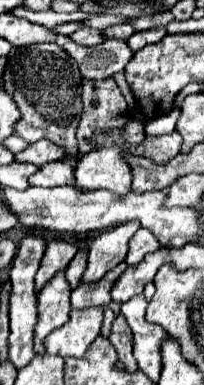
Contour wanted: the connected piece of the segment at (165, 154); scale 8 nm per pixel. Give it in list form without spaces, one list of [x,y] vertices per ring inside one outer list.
[[[174,131],[170,135],[160,135],[160,137],[150,137],[146,135],[144,141],[140,145],[134,145],[130,147],[128,151],[132,155],[138,155],[138,157],[148,157],[152,161],[158,161],[158,163],[164,163],[172,157],[178,155],[178,147],[182,145],[182,137]]]

